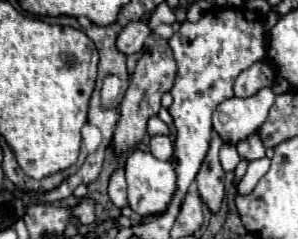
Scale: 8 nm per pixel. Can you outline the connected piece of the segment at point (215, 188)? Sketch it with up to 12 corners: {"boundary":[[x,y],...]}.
{"boundary":[[213,134],[197,174],[199,194],[211,212],[221,208],[225,172],[223,140]]}

